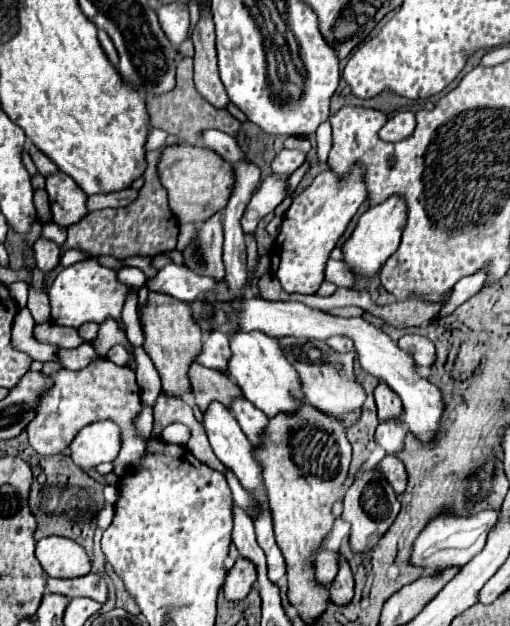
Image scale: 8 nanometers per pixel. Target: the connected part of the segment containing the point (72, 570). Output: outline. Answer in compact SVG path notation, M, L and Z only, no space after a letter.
M42 538L36 544L36 558L50 578L80 578L90 572L84 548L70 538Z

